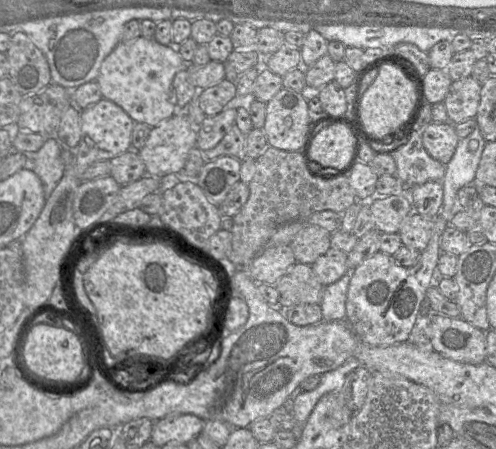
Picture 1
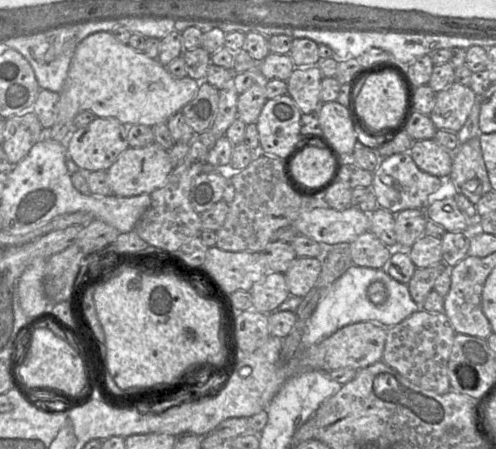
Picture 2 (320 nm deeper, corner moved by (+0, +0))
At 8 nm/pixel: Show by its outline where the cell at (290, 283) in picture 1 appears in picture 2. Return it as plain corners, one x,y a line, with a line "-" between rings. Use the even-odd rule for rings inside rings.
268,272
249,291
252,298
252,309
269,315
289,296
283,273

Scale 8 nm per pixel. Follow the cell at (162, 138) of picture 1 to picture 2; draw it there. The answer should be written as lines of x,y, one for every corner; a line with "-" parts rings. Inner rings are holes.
153,142
142,148
128,147
114,164
106,171
111,193
120,197
132,197
141,194
151,194
161,188
174,166
168,150

